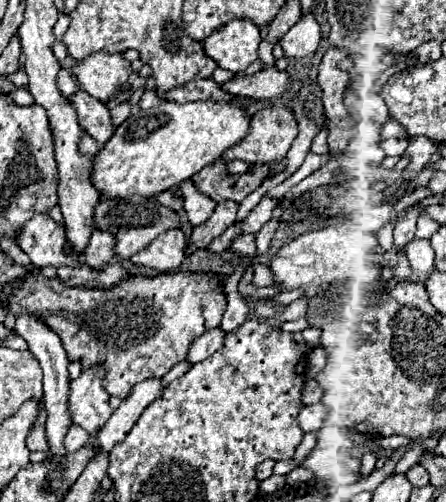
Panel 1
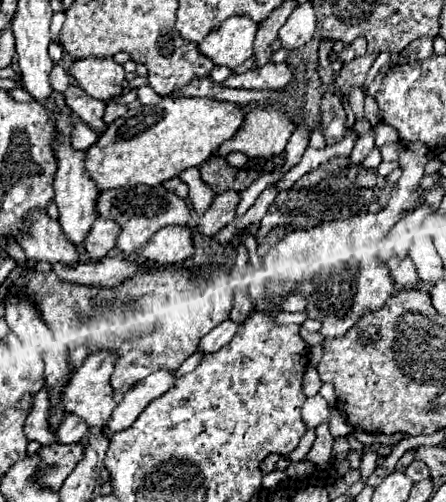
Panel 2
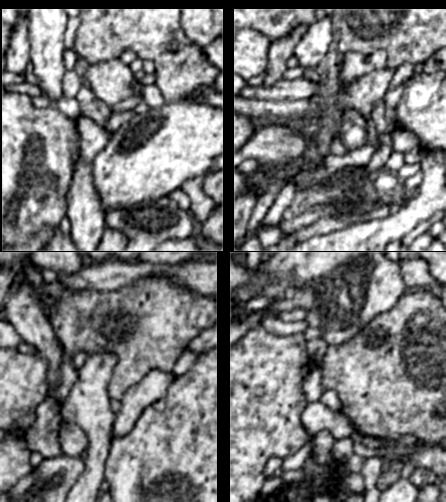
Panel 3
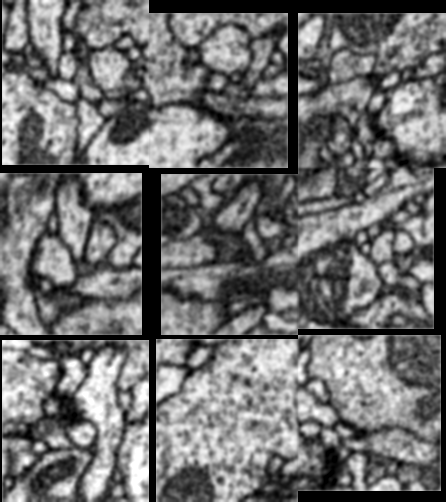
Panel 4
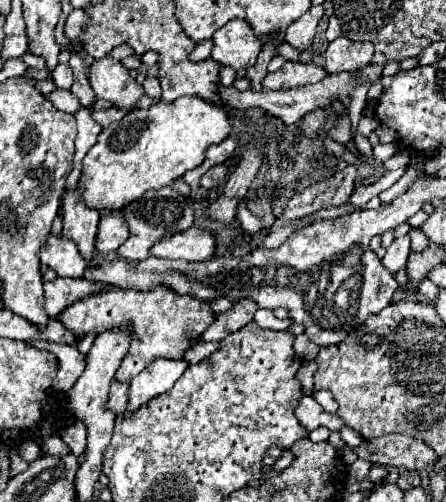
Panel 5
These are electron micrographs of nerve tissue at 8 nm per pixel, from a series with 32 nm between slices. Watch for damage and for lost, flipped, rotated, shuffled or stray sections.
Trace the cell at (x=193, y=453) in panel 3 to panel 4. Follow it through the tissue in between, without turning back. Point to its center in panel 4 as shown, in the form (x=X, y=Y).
(x=190, y=471)

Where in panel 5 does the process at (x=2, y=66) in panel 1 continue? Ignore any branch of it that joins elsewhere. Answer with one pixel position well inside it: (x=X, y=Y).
(x=16, y=45)

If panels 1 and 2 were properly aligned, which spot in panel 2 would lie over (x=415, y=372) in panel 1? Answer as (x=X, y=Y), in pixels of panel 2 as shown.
(x=416, y=372)

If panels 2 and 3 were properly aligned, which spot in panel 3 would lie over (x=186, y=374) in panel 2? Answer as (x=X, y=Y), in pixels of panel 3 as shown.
(x=175, y=379)

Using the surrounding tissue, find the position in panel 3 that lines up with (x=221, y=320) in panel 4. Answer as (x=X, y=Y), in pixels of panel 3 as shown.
(x=209, y=321)

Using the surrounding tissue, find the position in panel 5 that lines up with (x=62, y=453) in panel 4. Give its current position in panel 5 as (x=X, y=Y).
(x=54, y=458)

